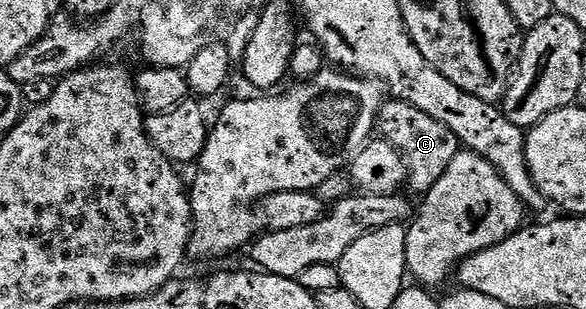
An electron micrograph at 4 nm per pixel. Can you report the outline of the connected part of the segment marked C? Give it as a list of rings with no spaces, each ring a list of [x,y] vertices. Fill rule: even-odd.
[[[389,100],[382,105],[377,114],[376,133],[384,141],[389,142],[405,161],[405,173],[407,175],[408,189],[413,189],[418,196],[428,194],[429,189],[447,172],[447,164],[455,160],[459,143],[457,137],[449,128],[439,124],[437,120],[431,120],[425,112],[419,112],[419,108],[411,108],[411,104],[403,104],[396,100]]]

